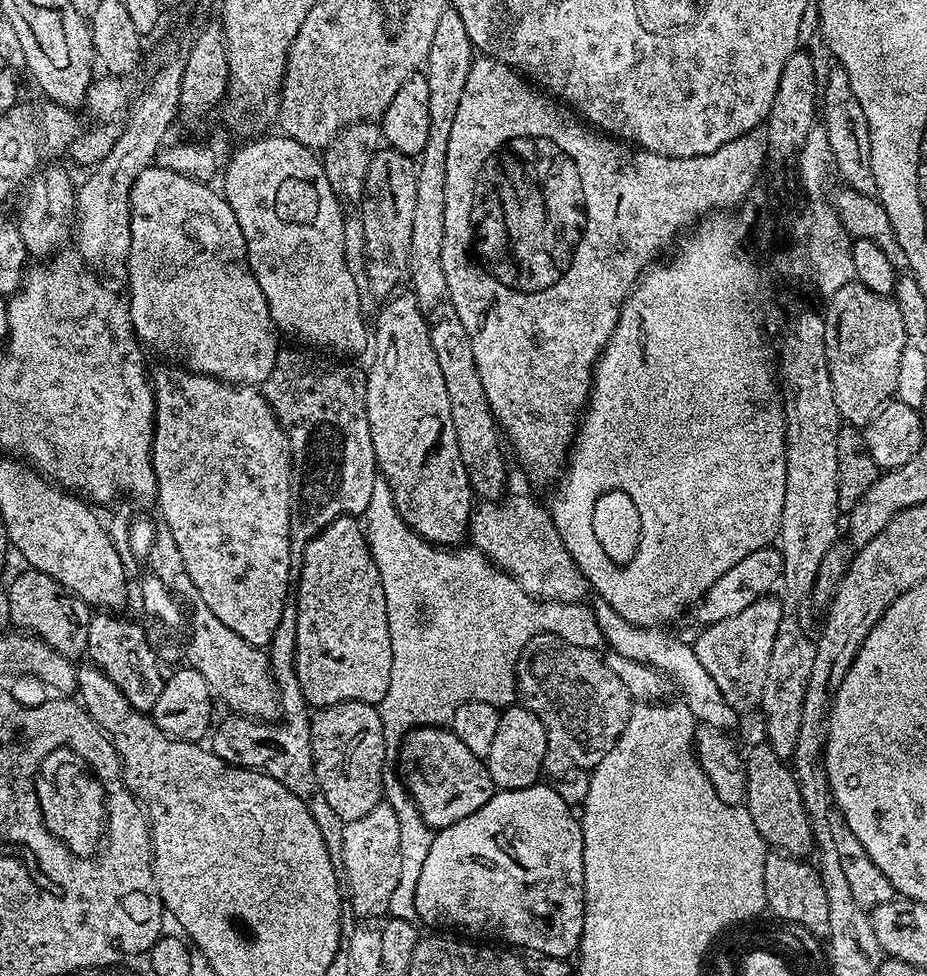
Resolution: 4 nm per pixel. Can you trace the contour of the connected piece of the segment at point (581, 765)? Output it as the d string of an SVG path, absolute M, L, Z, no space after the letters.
M563 642L540 643L527 644L520 652L516 663L516 690L523 707L538 714L538 722L546 726L548 753L544 759L544 772L557 778L587 773L596 768L598 762L602 762L602 758L606 758L606 754L615 746L632 713L634 701L618 674L610 670L603 655L600 657L591 648L579 648Z

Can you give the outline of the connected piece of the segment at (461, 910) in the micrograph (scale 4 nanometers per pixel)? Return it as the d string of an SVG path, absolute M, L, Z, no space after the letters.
M537 782L522 790L493 791L490 802L474 814L439 829L433 835L430 854L426 854L426 863L418 878L418 890L414 894L416 918L421 925L429 924L432 930L447 930L452 934L463 934L468 938L483 938L488 942L505 940L513 949L529 948L532 954L553 956L559 960L568 960L577 955L580 939L584 933L584 831L580 829L577 813L560 797L555 787L547 788L544 782Z

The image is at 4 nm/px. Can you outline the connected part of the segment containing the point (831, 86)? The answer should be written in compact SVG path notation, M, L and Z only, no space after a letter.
M835 66L828 72L828 81L822 84L822 124L824 120L825 128L822 135L828 142L828 151L834 161L834 168L840 171L844 178L843 183L854 189L858 194L866 194L875 197L876 179L874 178L874 165L870 158L870 125L866 123L866 113L862 110L862 102L858 102L858 94L850 90L850 78L843 66Z

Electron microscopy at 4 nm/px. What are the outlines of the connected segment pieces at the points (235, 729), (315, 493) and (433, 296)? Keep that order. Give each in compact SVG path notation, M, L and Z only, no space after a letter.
M289 602L284 606L284 613L282 614L282 618L278 622L278 630L274 630L274 634L272 635L271 644L267 645L266 651L268 653L268 662L274 673L274 679L276 681L277 689L282 693L279 697L278 704L282 709L282 716L284 712L284 721L281 724L274 724L276 722L261 722L256 718L249 718L247 716L242 716L239 714L229 715L229 720L224 720L220 725L215 725L214 731L211 733L210 739L210 747L212 751L216 752L220 757L226 761L227 764L235 764L238 768L254 768L257 770L262 770L268 776L274 777L278 782L282 782L282 786L286 786L295 794L296 797L302 798L304 803L307 805L308 809L311 812L311 816L314 818L316 823L318 823L318 830L322 831L323 841L326 842L327 852L330 854L331 862L334 865L339 865L341 862L341 854L342 854L342 834L344 833L345 822L341 818L339 818L338 814L334 813L334 810L330 809L330 804L326 801L325 796L321 792L321 787L318 786L317 774L314 770L314 754L312 753L312 717L310 715L310 705L307 700L305 700L304 695L302 694L302 690L300 689L300 683L298 682L298 678L296 677L296 635L298 634L298 618L296 617L296 606L295 603Z
M277 351L274 370L262 385L266 402L287 431L292 451L290 550L296 558L303 557L312 539L338 517L363 517L378 478L366 418L365 369L304 352Z
M450 6L434 30L434 42L430 46L426 65L430 86L430 138L418 157L414 223L410 230L410 292L424 310L439 308L448 295L446 274L442 270L442 238L446 238L446 150L473 59L474 49L470 34L466 34L466 22L462 22L456 9Z

